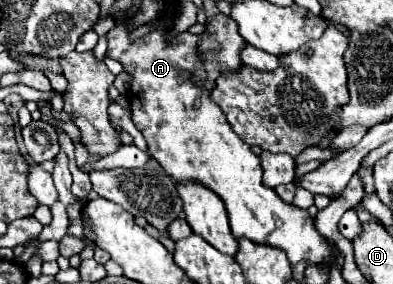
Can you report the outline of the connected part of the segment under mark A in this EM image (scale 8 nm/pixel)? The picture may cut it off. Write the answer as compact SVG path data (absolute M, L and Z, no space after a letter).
M119 18L117 26L107 32L107 56L119 60L123 68L131 68L133 72L133 88L129 92L133 124L145 136L151 156L177 182L197 182L213 190L225 204L231 234L237 240L247 238L255 244L281 248L291 264L303 260L307 266L333 268L335 248L317 232L309 212L283 202L273 188L263 184L259 156L239 140L221 108L209 100L209 92L193 86L205 76L203 64L197 58L197 36L183 32L169 44L163 42L163 36L165 30L155 30L131 42L125 18Z

